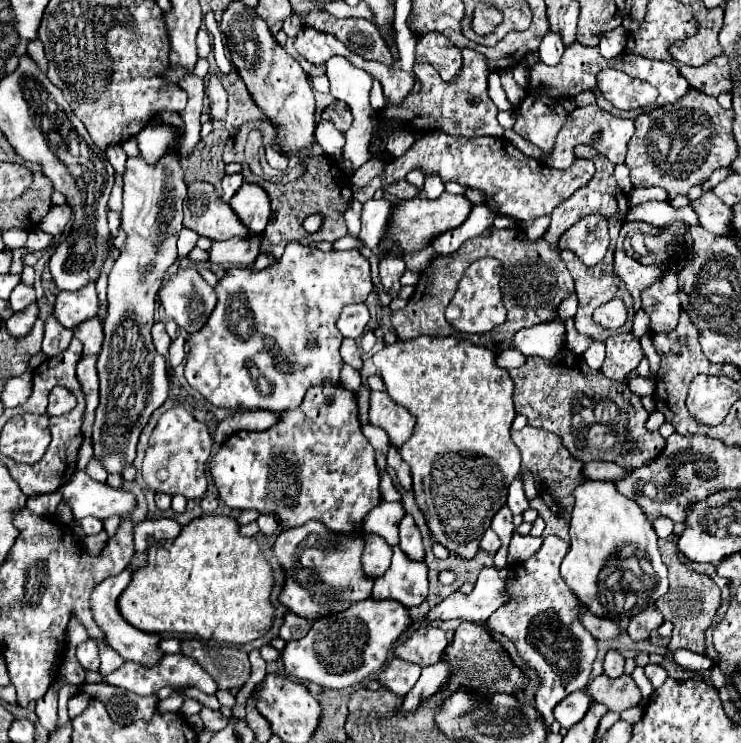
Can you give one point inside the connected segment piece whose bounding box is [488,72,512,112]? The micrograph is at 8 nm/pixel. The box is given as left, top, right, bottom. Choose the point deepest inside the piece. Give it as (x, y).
(495, 90)

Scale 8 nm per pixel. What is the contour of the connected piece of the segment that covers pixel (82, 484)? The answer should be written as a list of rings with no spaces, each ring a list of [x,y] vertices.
[[[76,470],[60,492],[72,506],[74,518],[94,516],[106,520],[110,516],[130,516],[136,508],[134,494],[94,482],[84,474],[84,470]]]

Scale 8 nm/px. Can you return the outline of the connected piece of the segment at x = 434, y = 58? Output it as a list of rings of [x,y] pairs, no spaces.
[[[428,32],[418,36],[416,44],[416,62],[428,62],[436,68],[444,82],[452,82],[462,66],[460,48],[456,48],[444,34]]]

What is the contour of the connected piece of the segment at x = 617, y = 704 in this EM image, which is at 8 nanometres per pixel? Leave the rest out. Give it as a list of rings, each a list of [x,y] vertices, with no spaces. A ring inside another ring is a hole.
[[[622,674],[620,678],[608,678],[608,676],[596,676],[592,680],[592,684],[588,686],[588,694],[604,704],[610,712],[622,712],[626,708],[638,706],[638,702],[642,700],[642,692],[636,686],[636,682]]]

